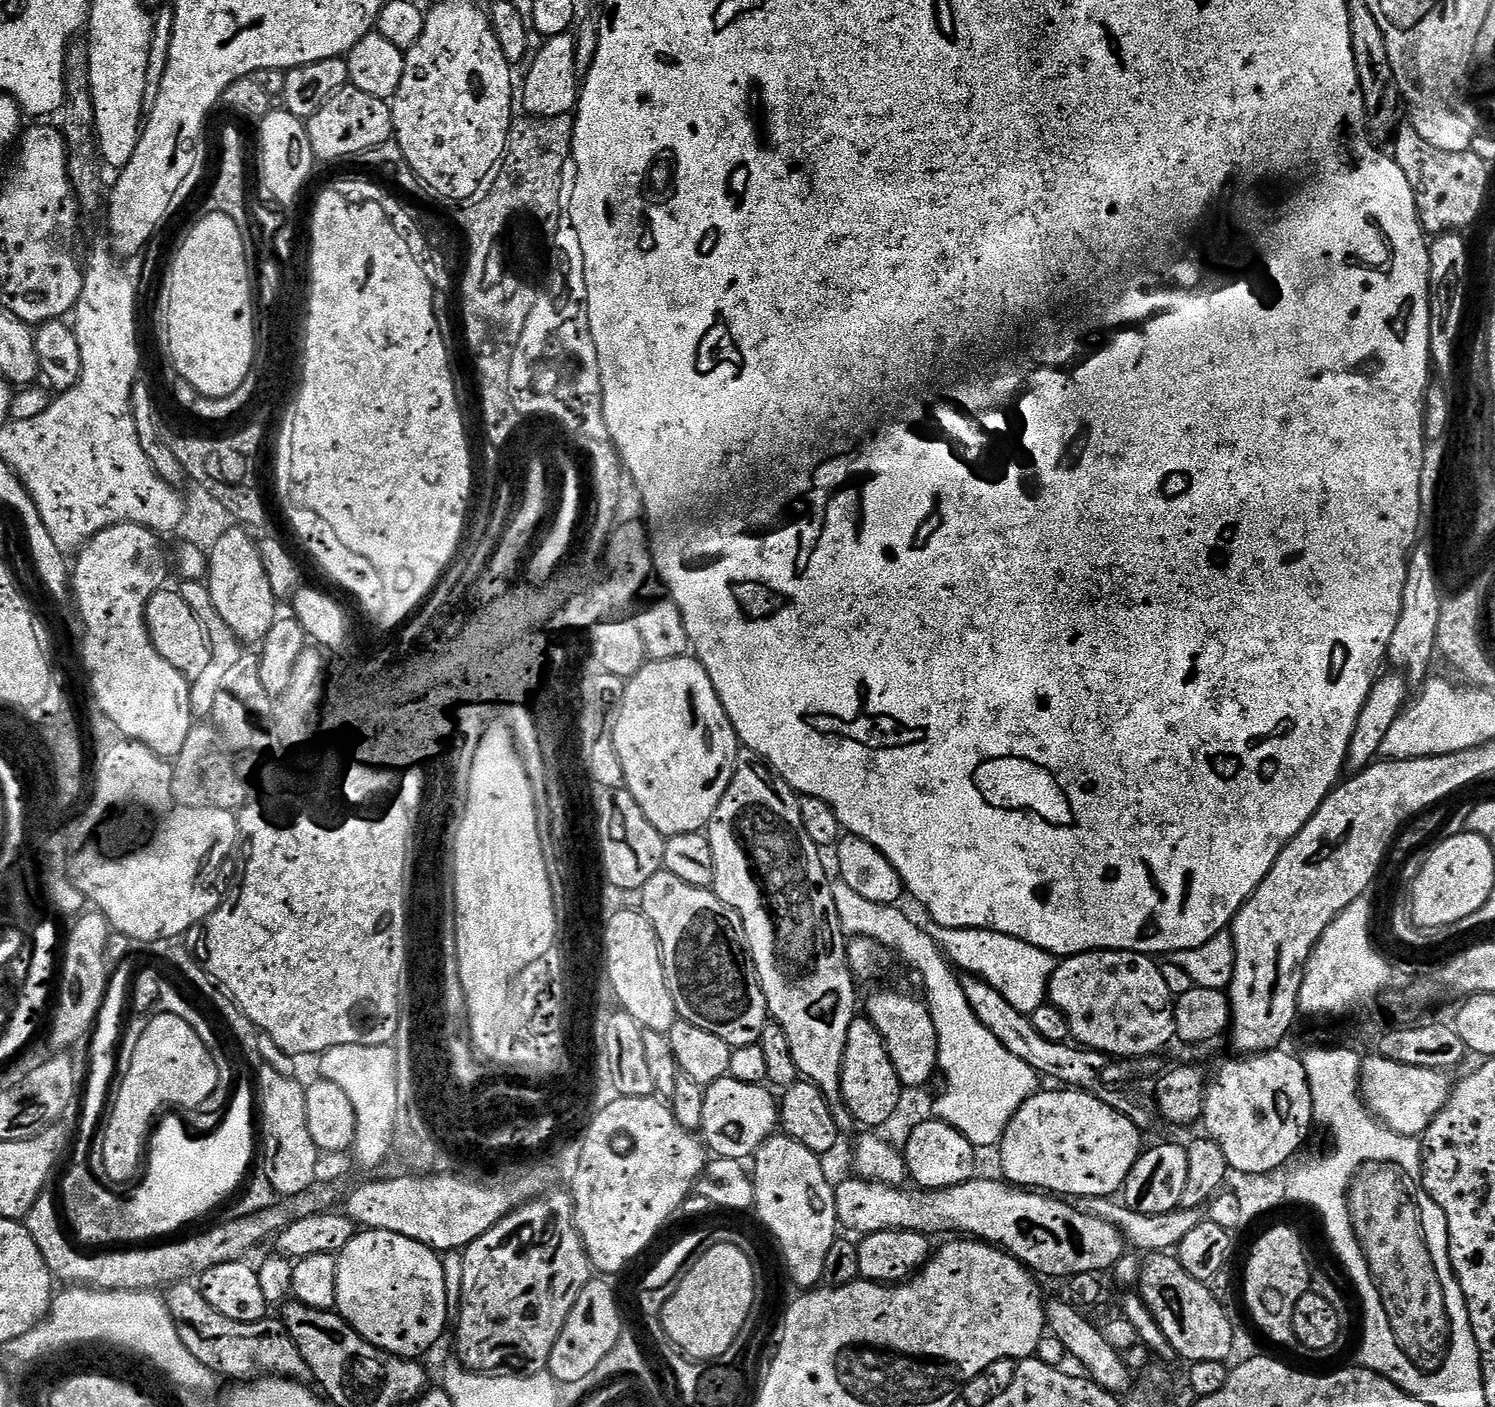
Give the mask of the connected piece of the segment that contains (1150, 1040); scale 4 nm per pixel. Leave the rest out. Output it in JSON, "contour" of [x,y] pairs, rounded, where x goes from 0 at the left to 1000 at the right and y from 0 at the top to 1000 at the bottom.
{"contour":[[[722,677],[720,679],[716,679],[710,682],[706,686],[705,692],[701,699],[701,711],[702,714],[708,717],[713,724],[716,738],[720,743],[724,743],[731,748],[737,748],[742,752],[771,752],[776,748],[781,741],[787,739],[787,715],[785,709],[783,706],[783,704],[780,701],[780,698],[777,696],[777,689],[776,685],[774,684],[770,679],[765,677]]]}

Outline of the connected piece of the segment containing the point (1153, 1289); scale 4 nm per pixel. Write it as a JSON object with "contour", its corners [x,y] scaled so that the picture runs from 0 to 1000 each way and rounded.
{"contour":[[[780,890],[770,891],[765,896],[761,909],[761,920],[767,925],[772,940],[780,948],[783,957],[785,957],[787,964],[797,969],[803,968],[819,969],[824,961],[827,950],[824,947],[824,938],[813,925],[809,913],[799,908],[789,899],[786,892]]]}

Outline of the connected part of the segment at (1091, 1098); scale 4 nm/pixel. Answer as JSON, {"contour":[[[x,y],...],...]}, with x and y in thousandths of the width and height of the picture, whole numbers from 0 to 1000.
{"contour":[[[693,775],[676,795],[668,814],[671,838],[709,851],[746,851],[764,818],[764,802],[753,792],[736,783],[735,778],[706,775],[709,776]]]}

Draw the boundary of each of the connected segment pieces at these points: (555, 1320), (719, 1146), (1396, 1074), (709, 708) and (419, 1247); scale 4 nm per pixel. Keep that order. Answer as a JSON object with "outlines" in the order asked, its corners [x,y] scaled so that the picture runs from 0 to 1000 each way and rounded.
{"outlines":[[[[377,846],[363,850],[348,856],[310,888],[308,936],[306,938],[304,936],[304,944],[305,941],[307,969],[316,975],[332,977],[335,974],[342,974],[345,977],[358,977],[365,974],[371,954],[373,954],[373,948],[376,948],[376,942],[379,942],[381,931],[384,931],[384,925],[393,910],[397,909],[396,898],[393,896],[391,883],[388,882],[383,866],[382,849]]],[[[485,766],[473,771],[471,775],[470,797],[468,804],[477,822],[482,822],[496,826],[505,822],[506,819],[520,804],[522,788],[520,780],[510,770],[500,770]]],[[[918,749],[912,754],[910,760],[910,778],[924,799],[938,807],[950,809],[971,778],[973,770],[969,767],[969,763],[951,760],[951,758],[938,758],[938,755],[930,755],[926,751]]],[[[458,465],[445,469],[434,468],[423,480],[419,481],[414,506],[411,507],[411,533],[416,542],[417,559],[429,573],[429,579],[445,594],[471,591],[474,588],[483,564],[490,555],[492,539],[496,533],[495,524],[475,485],[475,479],[468,470]]],[[[239,875],[238,879],[225,893],[226,923],[224,932],[245,954],[255,961],[268,965],[281,965],[294,952],[297,943],[300,943],[301,930],[297,908],[297,896],[291,887],[266,876]]]]}

